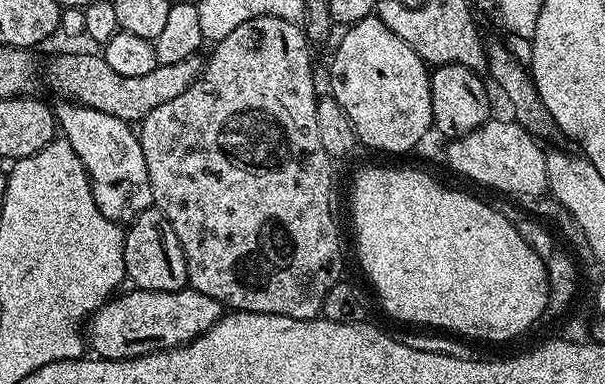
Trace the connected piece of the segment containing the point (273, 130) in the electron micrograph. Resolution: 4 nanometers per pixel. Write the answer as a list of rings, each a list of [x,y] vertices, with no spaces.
[[[257,16],[253,20],[245,20],[245,24],[237,24],[229,36],[210,47],[211,55],[206,55],[202,72],[197,80],[193,80],[193,84],[189,84],[189,88],[185,88],[185,92],[153,108],[153,112],[149,112],[149,116],[145,116],[137,126],[141,152],[145,152],[145,168],[149,168],[153,206],[165,212],[165,220],[173,224],[173,232],[177,232],[177,240],[181,240],[190,289],[213,296],[213,300],[222,302],[224,307],[235,312],[314,320],[323,313],[325,292],[329,292],[329,288],[333,288],[333,284],[344,277],[343,242],[339,239],[339,226],[331,211],[333,159],[321,144],[320,133],[317,132],[317,93],[315,78],[311,75],[311,50],[307,46],[311,47],[302,25],[281,20],[277,16]]]

